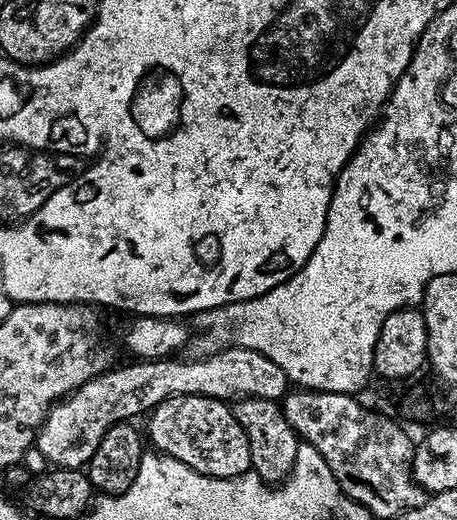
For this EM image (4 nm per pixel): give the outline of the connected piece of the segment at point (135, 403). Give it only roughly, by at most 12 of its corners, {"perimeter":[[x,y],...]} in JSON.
{"perimeter":[[258,351],[133,360],[49,409],[35,448],[86,467],[110,426],[175,396],[280,401]]}

